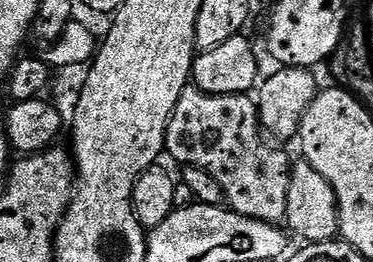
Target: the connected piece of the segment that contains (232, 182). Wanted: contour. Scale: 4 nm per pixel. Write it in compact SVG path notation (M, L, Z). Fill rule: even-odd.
M189 85L167 122L165 151L179 165L209 173L221 185L230 210L279 225L287 217L293 159L275 147L267 147L266 142L265 132L259 126L259 108L250 94L210 95Z

